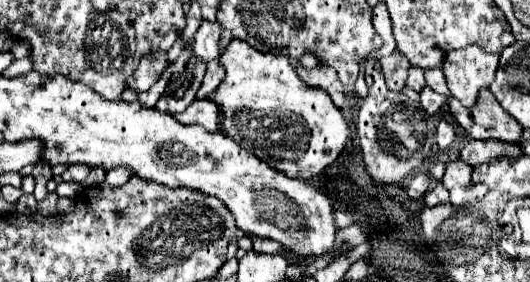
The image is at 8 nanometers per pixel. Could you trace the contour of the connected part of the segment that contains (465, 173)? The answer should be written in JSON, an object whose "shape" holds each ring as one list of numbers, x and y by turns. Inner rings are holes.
{"shape":[[460,157,446,161,446,173,442,179,442,185,450,191,450,203,464,205,472,199,478,199,486,195,486,191,466,191,472,183,472,167,462,161]]}

